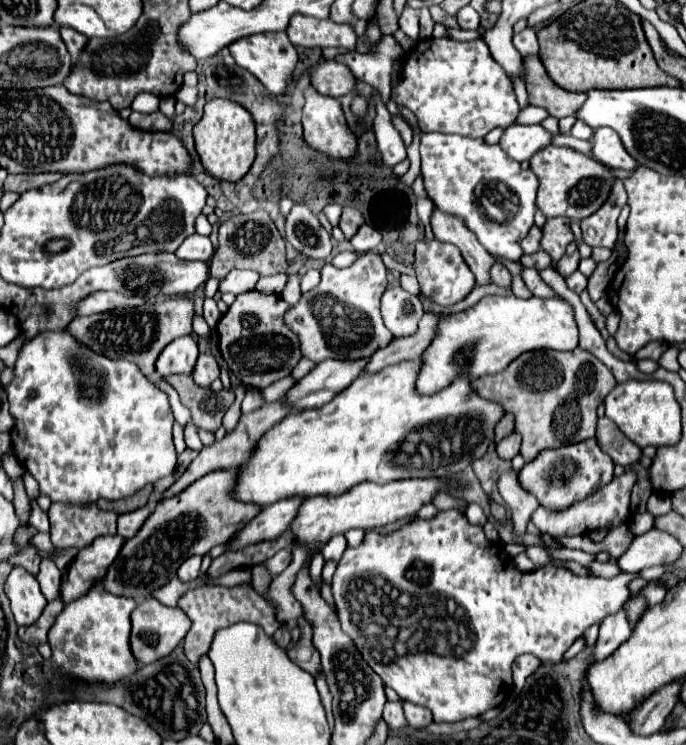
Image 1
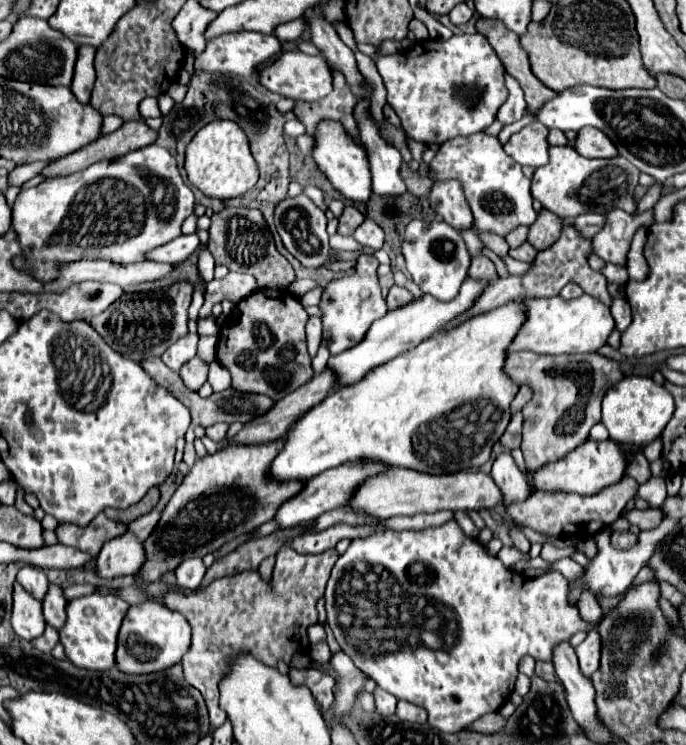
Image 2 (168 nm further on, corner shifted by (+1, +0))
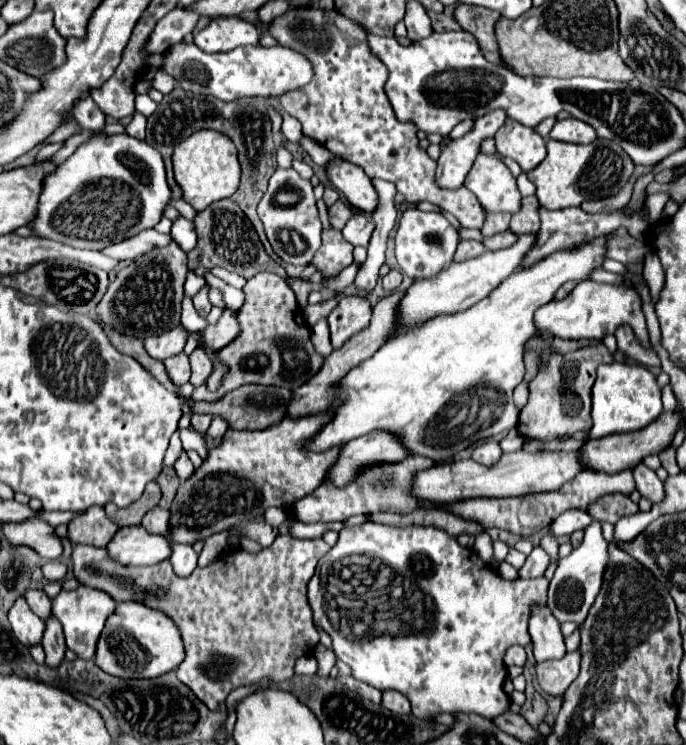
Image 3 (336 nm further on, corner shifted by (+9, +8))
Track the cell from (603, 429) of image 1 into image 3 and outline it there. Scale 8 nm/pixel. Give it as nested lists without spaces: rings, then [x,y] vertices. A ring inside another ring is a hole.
[[[640,462],[636,468],[632,468],[632,474],[634,474],[634,480],[636,480],[636,490],[642,496],[646,496],[652,502],[662,500],[662,496],[664,496],[662,480],[658,480],[654,470],[650,470],[646,464]]]

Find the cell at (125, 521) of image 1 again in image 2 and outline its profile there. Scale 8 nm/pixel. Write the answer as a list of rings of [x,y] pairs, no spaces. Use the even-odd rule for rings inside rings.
[[[152,510],[152,512],[148,512],[148,514],[140,516],[138,520],[134,520],[134,522],[128,526],[128,530],[136,532],[138,540],[142,540],[142,542],[144,542],[144,540],[154,532],[152,528],[156,528],[158,520],[160,520],[160,512],[158,512],[158,510]]]

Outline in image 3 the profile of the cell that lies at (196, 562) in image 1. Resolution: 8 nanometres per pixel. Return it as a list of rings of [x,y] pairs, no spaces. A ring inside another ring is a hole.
[[[174,544],[172,546],[172,556],[170,556],[170,562],[174,566],[174,572],[178,576],[190,576],[192,570],[196,568],[196,560],[198,560],[198,554],[192,550],[192,546],[188,544]]]

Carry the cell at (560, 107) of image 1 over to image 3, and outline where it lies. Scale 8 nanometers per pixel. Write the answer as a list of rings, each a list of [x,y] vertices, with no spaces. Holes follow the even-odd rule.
[[[458,4],[456,10],[454,10],[454,18],[462,26],[462,30],[476,36],[476,40],[478,40],[478,44],[482,48],[482,54],[492,64],[500,64],[500,66],[508,68],[508,64],[504,64],[504,60],[500,60],[500,48],[496,44],[494,26],[500,20],[498,12],[492,12],[492,10],[482,8],[482,6]]]

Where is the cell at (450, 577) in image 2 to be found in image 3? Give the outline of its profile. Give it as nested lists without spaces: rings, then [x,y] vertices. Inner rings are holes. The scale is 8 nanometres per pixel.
[[[364,522],[358,526],[344,526],[340,530],[340,538],[338,538],[336,546],[330,548],[330,552],[324,556],[324,560],[320,560],[320,568],[316,570],[316,574],[308,582],[308,600],[310,600],[310,606],[314,610],[314,622],[318,626],[322,626],[332,636],[332,648],[334,648],[336,656],[352,668],[352,676],[356,680],[372,684],[380,690],[402,692],[412,702],[412,714],[420,720],[432,720],[434,716],[438,716],[442,712],[450,712],[450,714],[460,714],[460,712],[470,714],[472,712],[472,714],[478,714],[484,718],[494,718],[494,716],[506,712],[508,704],[510,704],[508,694],[502,690],[502,684],[508,676],[508,670],[504,664],[504,652],[510,646],[516,646],[516,644],[526,646],[532,642],[532,638],[528,634],[530,612],[532,612],[532,606],[546,606],[548,584],[550,584],[550,580],[544,576],[532,578],[532,580],[522,580],[522,578],[504,580],[476,552],[460,546],[456,542],[456,538],[448,536],[448,532],[444,532],[442,528],[424,528],[424,526],[396,528],[396,526]]]

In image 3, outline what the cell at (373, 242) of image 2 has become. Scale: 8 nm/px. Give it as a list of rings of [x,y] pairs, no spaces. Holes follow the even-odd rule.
[[[354,214],[348,220],[348,224],[342,228],[344,238],[354,246],[368,246],[372,232],[374,232],[374,224],[372,218],[368,218],[366,214]]]

